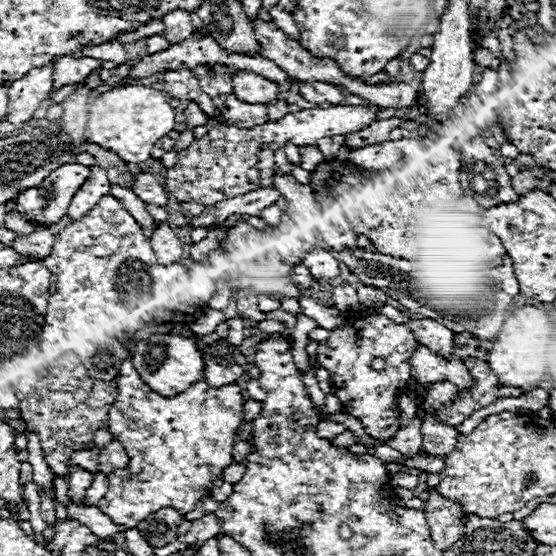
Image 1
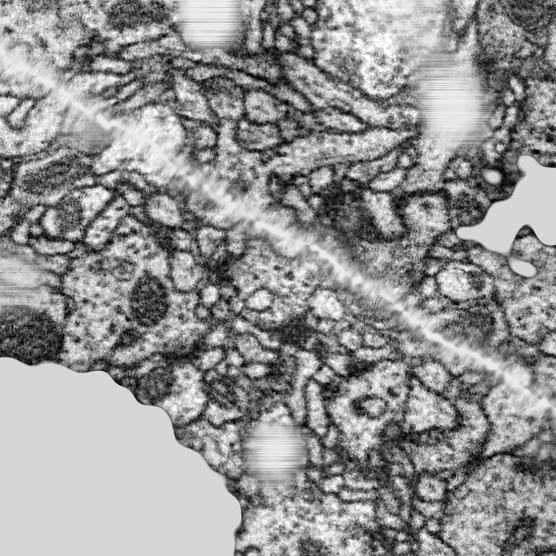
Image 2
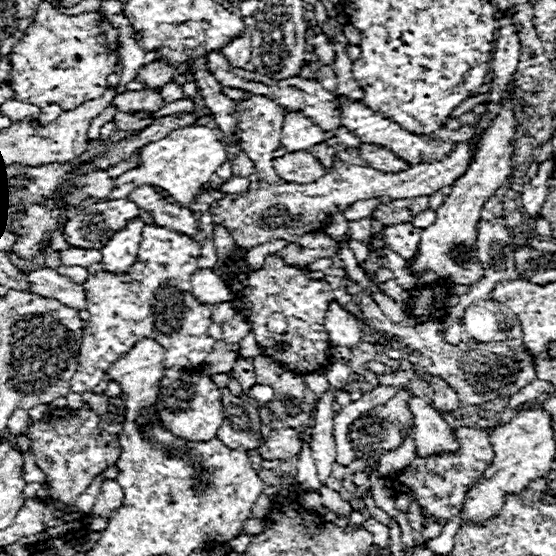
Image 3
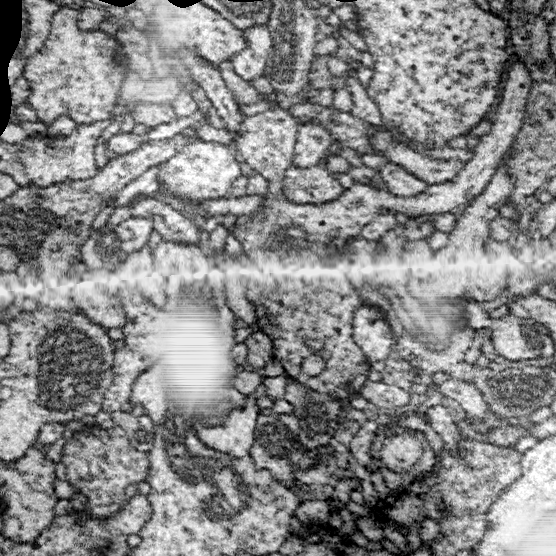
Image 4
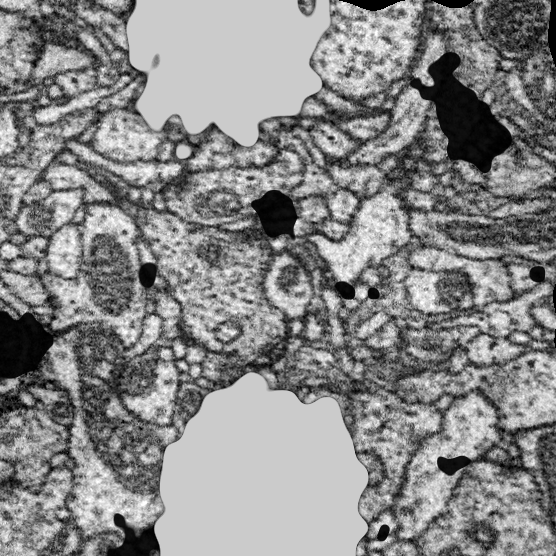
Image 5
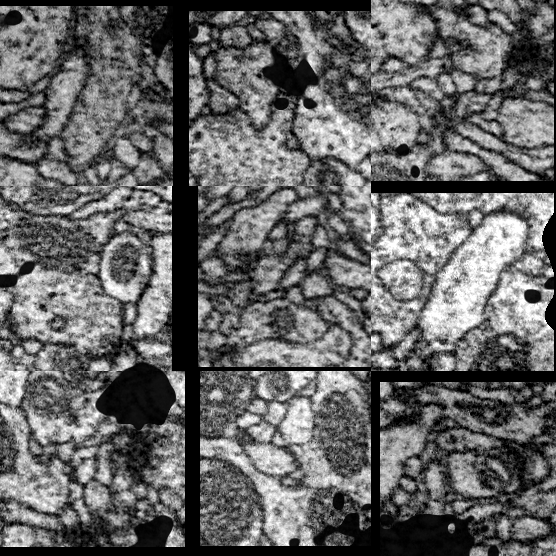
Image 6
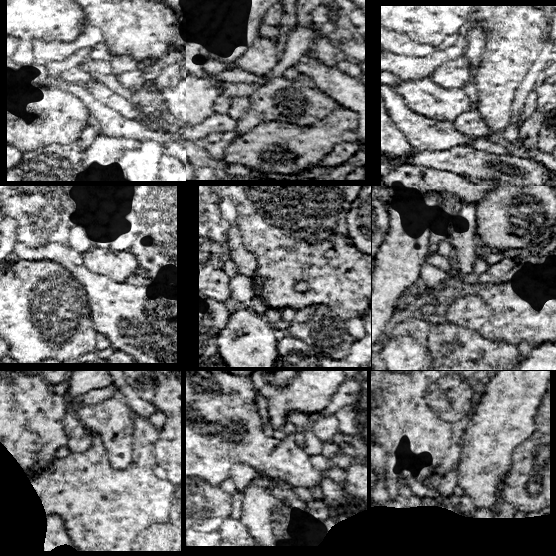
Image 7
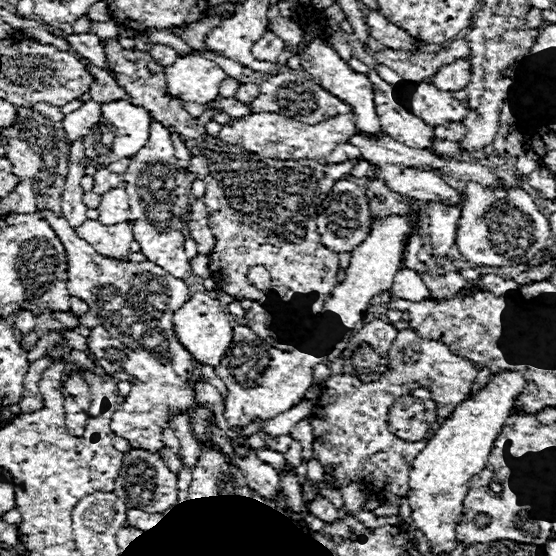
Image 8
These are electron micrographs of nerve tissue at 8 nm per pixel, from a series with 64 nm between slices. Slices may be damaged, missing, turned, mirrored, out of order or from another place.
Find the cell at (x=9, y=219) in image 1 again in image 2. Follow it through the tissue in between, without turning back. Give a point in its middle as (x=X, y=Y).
(x=45, y=247)

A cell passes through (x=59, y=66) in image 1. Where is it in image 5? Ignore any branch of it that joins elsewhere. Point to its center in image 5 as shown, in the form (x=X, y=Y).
(x=79, y=81)

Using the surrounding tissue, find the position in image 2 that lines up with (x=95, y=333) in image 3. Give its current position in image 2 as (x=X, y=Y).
(x=80, y=321)

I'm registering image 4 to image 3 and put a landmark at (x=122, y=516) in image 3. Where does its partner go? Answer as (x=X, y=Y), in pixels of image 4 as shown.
(x=151, y=533)

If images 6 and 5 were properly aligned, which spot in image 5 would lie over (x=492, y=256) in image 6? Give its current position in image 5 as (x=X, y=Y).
(x=459, y=446)

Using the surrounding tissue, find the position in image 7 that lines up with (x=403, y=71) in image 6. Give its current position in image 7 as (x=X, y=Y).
(x=61, y=59)

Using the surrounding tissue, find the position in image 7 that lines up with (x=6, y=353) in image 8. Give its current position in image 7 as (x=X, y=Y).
(x=42, y=397)

